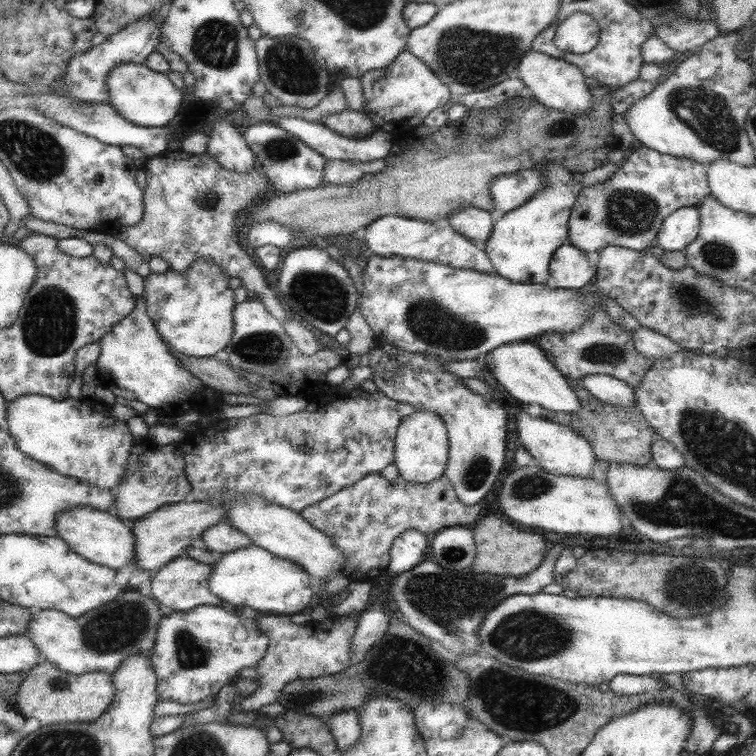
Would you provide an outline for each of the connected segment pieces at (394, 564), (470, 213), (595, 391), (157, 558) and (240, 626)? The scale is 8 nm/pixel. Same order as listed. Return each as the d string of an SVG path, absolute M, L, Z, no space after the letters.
M407 530L403 534L399 534L399 538L395 538L395 542L389 548L389 564L387 564L387 572L389 576L397 576L403 574L411 568L415 568L417 564L421 564L421 554L427 546L427 536L419 530Z
M475 206L459 208L447 216L447 224L451 230L455 230L455 234L463 236L469 242L475 240L475 242L483 242L483 244L489 238L495 222L497 222L497 212L481 210Z
M591 374L579 378L577 384L603 404L611 404L617 408L635 408L635 390L617 378Z
M179 502L171 504L165 508L159 508L139 520L135 520L131 532L135 538L135 552L133 552L133 566L147 570L147 572L157 572L159 568L167 566L171 560L179 558L185 554L185 548L191 544L199 544L201 534L215 524L225 522L225 510L221 506L211 506L205 502Z
M195 606L195 610L171 612L159 620L155 644L149 650L149 660L157 676L157 700L177 704L197 704L209 700L235 676L239 676L241 668L255 668L257 662L265 656L265 650L267 636L257 628L255 620L243 620L227 606Z

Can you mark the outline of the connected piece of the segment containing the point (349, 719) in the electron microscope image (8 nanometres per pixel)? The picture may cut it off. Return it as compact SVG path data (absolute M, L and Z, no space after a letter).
M343 710L343 712L337 712L337 714L329 716L325 720L325 726L327 726L331 738L335 740L337 752L341 752L341 754L345 750L349 750L351 746L355 746L359 734L361 734L359 714L353 712L353 710Z

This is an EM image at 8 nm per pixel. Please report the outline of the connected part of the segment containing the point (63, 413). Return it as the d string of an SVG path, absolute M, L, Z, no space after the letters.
M25 394L7 406L5 422L15 448L31 460L49 466L61 476L77 478L111 492L119 486L119 480L127 470L129 450L135 446L123 420L99 414L89 402L83 402L83 398L59 402L41 394Z

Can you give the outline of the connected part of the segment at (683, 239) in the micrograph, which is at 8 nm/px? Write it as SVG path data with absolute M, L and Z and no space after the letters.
M695 206L671 212L659 232L657 248L663 252L683 252L699 236L699 210Z

